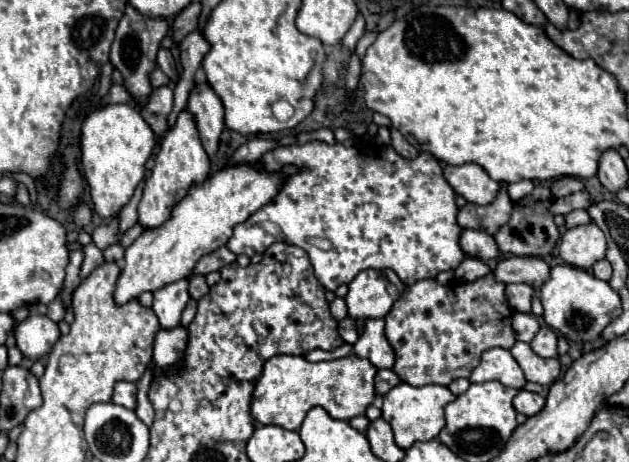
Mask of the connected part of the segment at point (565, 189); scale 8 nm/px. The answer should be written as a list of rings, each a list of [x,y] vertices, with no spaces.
[[[561,177],[559,181],[553,183],[551,189],[553,189],[553,193],[557,193],[557,199],[559,199],[559,197],[565,197],[565,195],[571,195],[571,193],[575,193],[575,191],[585,189],[585,185],[583,185],[583,181],[577,179],[577,177]]]

